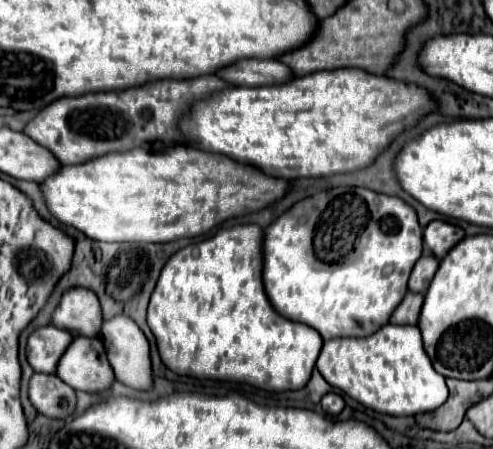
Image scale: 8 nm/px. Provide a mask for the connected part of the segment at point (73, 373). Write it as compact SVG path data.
M76 336L58 364L58 378L80 392L96 394L114 384L114 370L100 338Z

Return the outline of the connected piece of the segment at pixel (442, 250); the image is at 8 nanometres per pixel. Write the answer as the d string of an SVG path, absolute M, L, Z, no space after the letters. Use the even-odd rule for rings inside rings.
M434 220L424 228L424 244L436 256L444 258L452 246L464 238L464 230L442 220Z

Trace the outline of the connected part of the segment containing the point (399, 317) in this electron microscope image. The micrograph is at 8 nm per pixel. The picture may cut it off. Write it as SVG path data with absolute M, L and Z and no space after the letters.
M408 292L400 302L400 306L394 310L390 324L418 324L422 302L424 302L424 294Z

